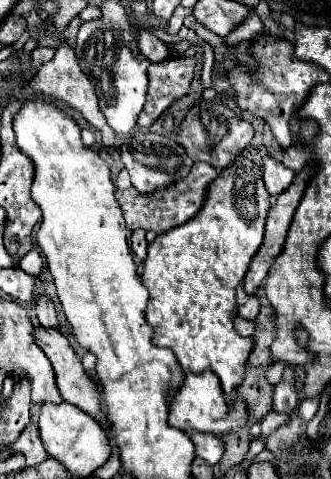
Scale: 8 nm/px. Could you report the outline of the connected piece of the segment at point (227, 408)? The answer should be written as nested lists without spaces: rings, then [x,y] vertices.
[[[204,371],[204,373],[186,373],[184,375],[184,383],[180,385],[180,389],[170,397],[170,413],[168,413],[168,423],[180,431],[184,431],[186,435],[192,435],[196,431],[202,433],[214,433],[214,435],[222,435],[228,431],[238,431],[248,423],[248,411],[246,411],[246,403],[244,401],[234,401],[228,403],[218,377],[212,371]]]

